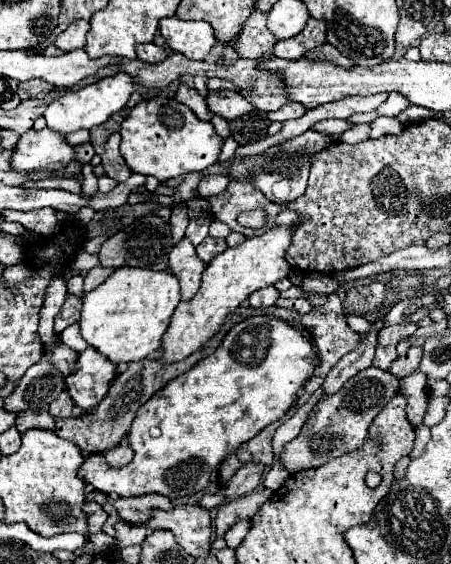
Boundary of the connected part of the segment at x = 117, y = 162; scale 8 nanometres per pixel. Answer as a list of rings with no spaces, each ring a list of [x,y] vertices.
[[[114,133],[114,135],[108,139],[108,143],[106,143],[106,151],[104,151],[104,155],[102,155],[102,167],[104,167],[104,171],[106,171],[106,175],[108,175],[110,179],[122,183],[122,181],[126,181],[126,179],[132,175],[132,171],[130,171],[130,167],[124,163],[124,159],[120,157],[118,147],[120,147],[120,133]]]

